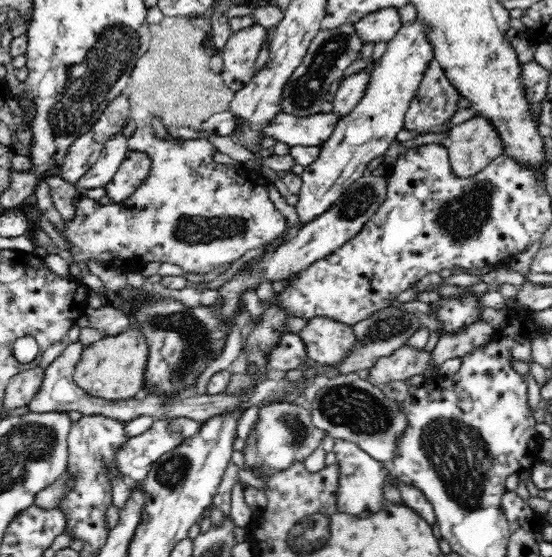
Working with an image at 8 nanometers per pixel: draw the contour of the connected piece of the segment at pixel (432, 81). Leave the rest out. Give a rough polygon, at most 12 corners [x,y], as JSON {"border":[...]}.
{"border":[[434,59],[405,113],[405,130],[449,132],[461,96]]}

